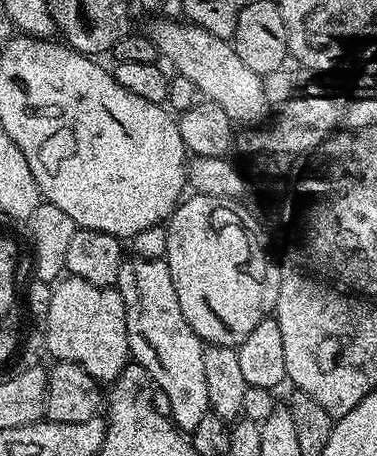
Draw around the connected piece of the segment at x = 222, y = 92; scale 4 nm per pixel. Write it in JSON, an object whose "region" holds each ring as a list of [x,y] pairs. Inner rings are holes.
{"region":[[[158,16],[148,29],[148,35],[158,49],[159,55],[170,61],[169,69],[174,74],[188,76],[200,88],[203,99],[220,104],[235,124],[258,124],[266,114],[266,86],[263,75],[252,72],[244,60],[236,56],[233,45],[220,36],[212,36],[204,28],[186,20]]]}

